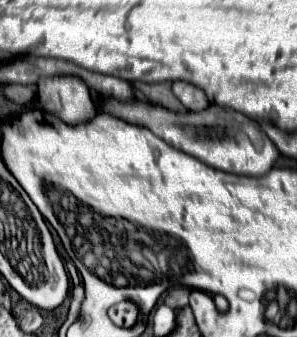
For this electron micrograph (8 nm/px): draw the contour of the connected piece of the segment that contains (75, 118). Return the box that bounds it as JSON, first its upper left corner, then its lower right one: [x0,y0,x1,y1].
[38,76,96,124]

